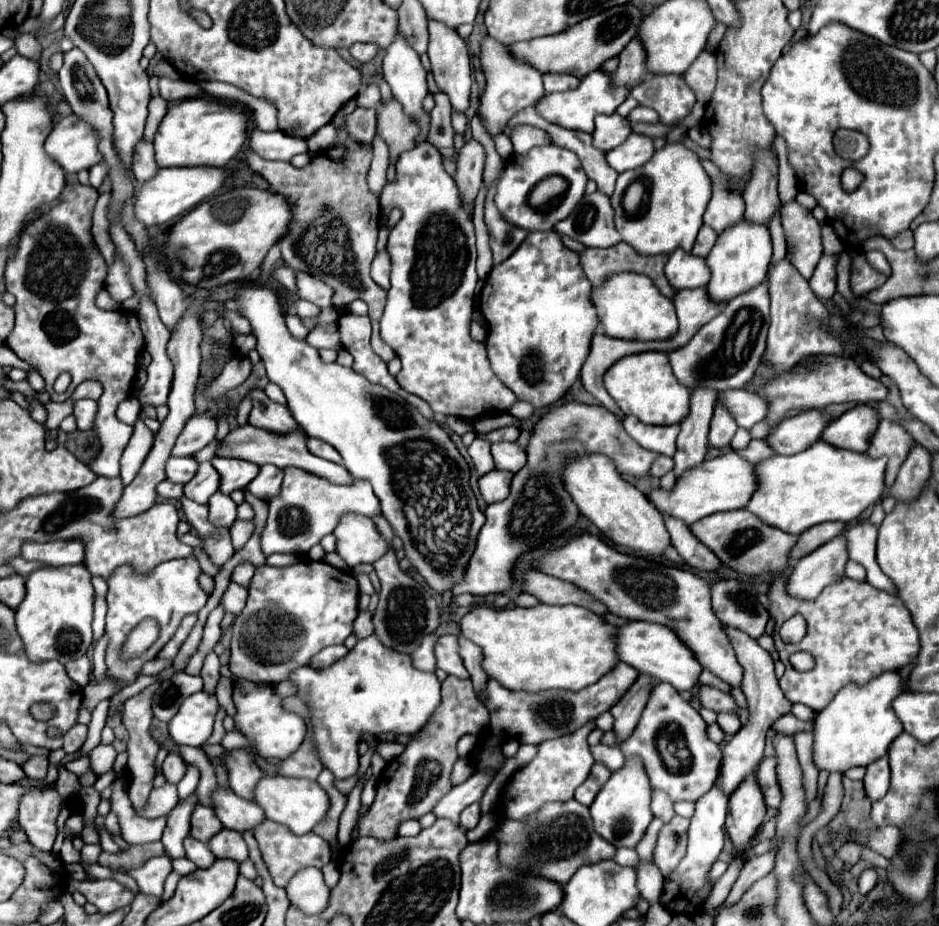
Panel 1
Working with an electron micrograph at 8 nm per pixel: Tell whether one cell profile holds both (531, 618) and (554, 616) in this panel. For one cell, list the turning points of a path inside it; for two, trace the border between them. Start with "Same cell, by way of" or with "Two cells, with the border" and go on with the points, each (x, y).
Same cell, by way of (543, 626)

